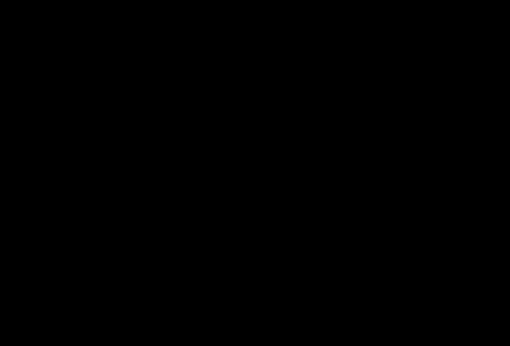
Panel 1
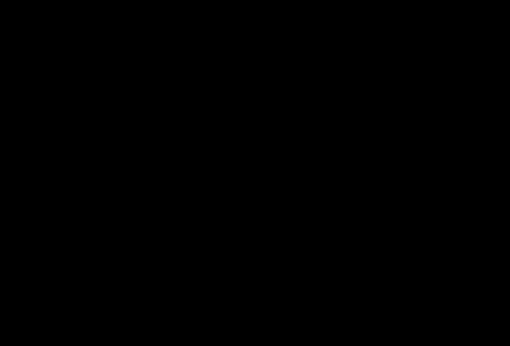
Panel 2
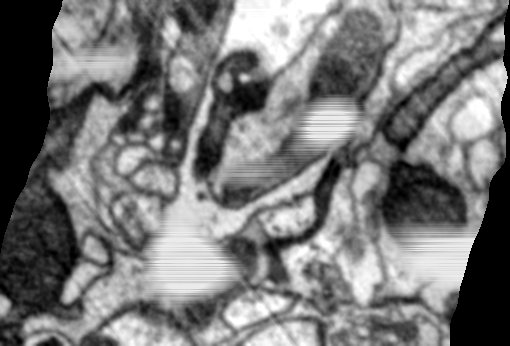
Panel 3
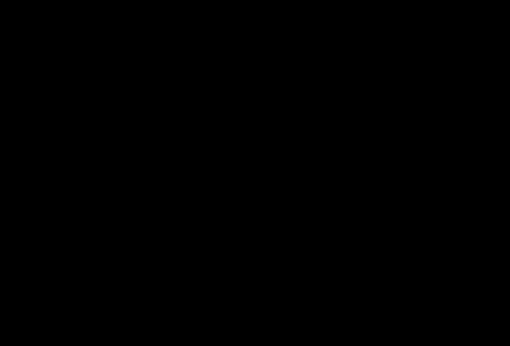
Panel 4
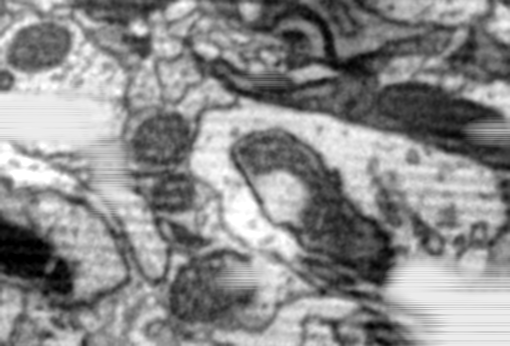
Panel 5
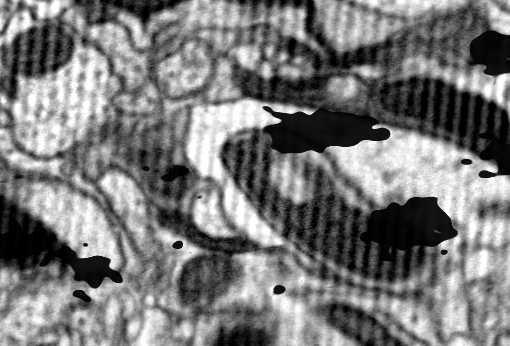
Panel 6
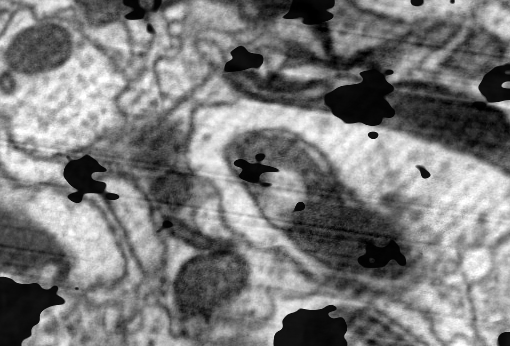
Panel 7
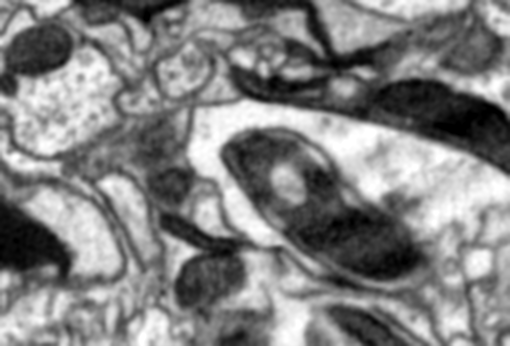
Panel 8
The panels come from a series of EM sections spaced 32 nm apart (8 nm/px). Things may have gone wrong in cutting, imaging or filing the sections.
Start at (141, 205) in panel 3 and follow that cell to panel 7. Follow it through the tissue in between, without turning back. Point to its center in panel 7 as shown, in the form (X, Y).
(178, 76)

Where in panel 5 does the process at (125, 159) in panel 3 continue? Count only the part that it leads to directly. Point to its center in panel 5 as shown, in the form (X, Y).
(235, 61)

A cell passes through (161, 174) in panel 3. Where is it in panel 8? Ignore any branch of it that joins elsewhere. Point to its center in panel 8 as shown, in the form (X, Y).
(222, 87)

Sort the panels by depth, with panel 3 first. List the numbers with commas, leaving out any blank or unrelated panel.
3, 6, 8, 7, 5

